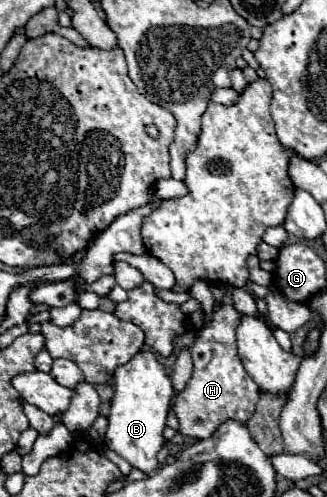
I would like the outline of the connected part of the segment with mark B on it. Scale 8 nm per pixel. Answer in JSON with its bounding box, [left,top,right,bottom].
[105,353,173,473]

